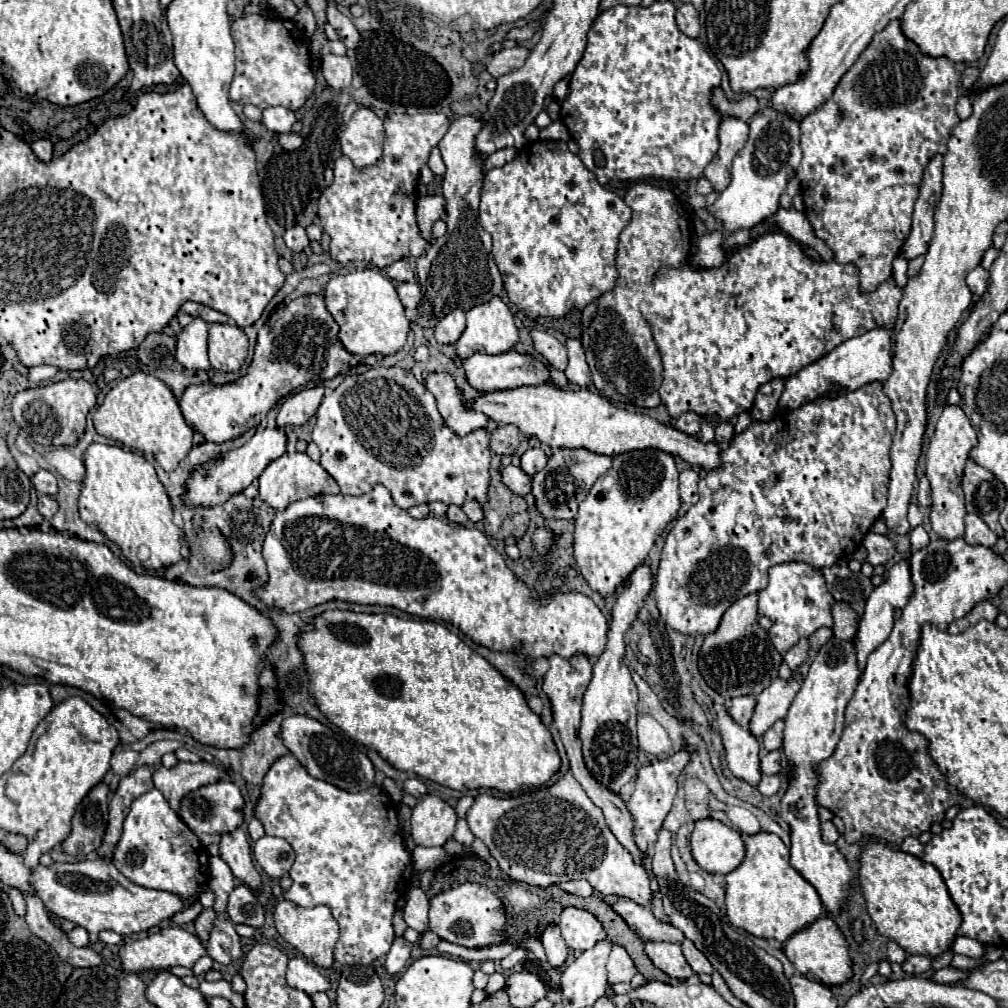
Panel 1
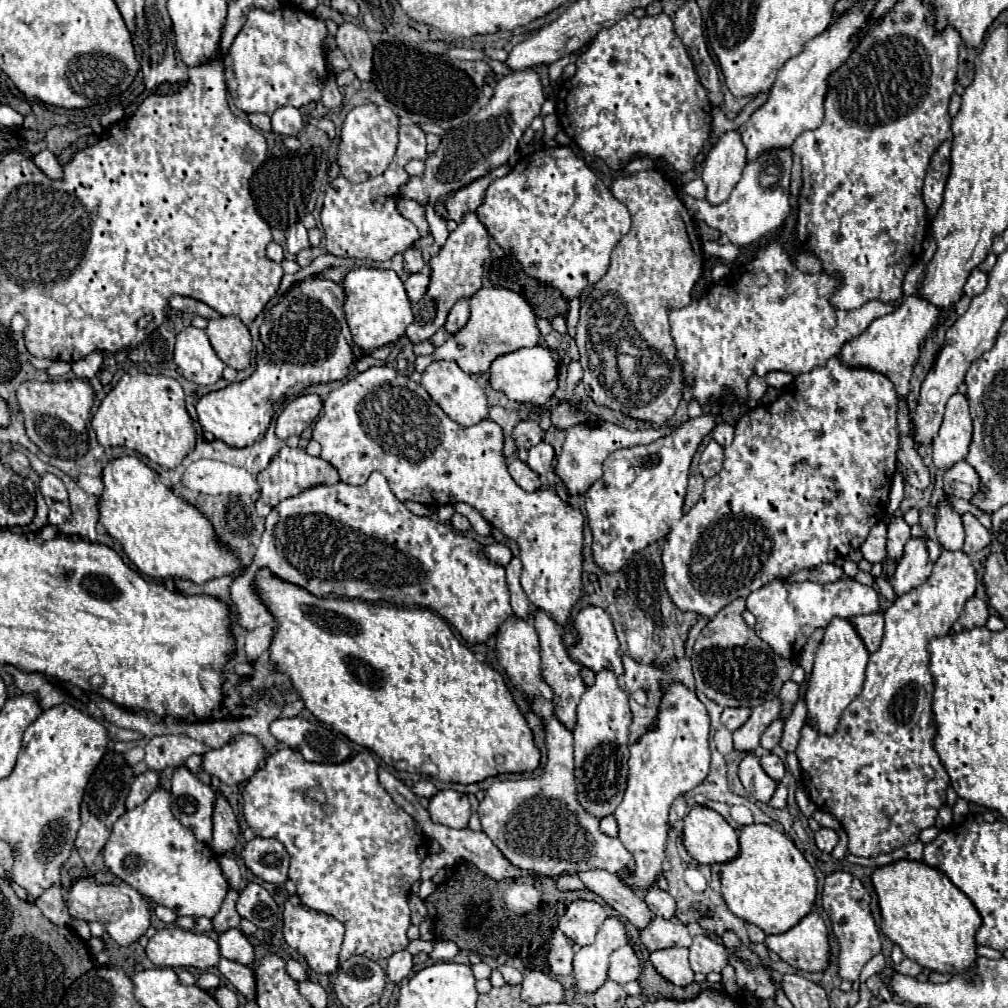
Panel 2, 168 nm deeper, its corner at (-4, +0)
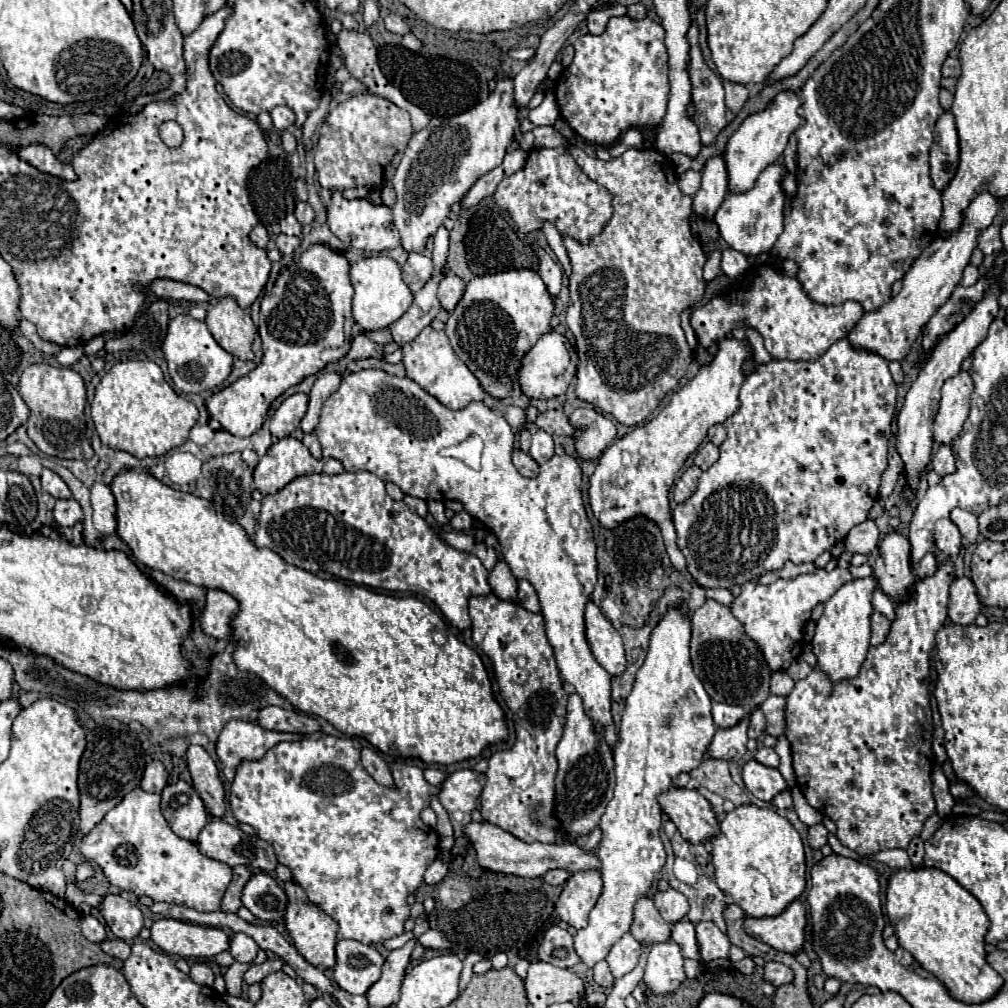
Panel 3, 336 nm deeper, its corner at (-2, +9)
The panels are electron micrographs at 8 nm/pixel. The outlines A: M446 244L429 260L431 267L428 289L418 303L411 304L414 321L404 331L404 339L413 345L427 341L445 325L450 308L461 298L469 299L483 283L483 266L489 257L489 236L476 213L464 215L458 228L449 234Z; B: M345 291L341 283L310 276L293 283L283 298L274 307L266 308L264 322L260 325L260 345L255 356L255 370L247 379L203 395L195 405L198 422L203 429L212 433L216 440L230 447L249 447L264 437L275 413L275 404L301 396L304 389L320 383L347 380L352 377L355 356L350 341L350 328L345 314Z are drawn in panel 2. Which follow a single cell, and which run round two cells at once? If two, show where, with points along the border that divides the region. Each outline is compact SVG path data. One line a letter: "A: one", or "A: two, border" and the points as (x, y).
A: one
B: one

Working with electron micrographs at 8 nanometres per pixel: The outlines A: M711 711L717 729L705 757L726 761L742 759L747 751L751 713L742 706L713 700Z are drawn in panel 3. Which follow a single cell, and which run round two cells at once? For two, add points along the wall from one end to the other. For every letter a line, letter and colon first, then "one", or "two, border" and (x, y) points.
A: two, border (748, 712), (732, 726), (717, 728)

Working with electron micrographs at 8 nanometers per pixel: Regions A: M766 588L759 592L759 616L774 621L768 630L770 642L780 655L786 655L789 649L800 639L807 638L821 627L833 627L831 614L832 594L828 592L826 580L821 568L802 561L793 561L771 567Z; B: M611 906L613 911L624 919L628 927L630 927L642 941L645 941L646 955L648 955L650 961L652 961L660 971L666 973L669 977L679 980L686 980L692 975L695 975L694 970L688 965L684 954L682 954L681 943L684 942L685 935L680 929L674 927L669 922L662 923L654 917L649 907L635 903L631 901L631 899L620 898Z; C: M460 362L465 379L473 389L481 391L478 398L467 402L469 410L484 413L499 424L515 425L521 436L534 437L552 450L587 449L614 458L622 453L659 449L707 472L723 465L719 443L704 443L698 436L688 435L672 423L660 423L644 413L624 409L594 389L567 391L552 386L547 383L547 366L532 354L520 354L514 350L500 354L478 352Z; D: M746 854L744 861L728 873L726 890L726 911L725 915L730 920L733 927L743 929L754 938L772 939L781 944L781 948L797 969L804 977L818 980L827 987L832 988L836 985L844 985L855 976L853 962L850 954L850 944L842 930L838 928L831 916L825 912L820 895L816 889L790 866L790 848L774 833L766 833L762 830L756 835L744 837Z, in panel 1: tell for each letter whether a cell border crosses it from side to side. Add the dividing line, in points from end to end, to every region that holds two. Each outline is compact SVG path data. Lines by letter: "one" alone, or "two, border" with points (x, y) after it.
A: one
B: two, border (645, 941), (654, 939), (680, 944)
C: two, border (546, 383), (522, 384), (513, 388), (491, 390), (481, 394)
D: two, border (825, 913), (802, 928), (780, 943)

